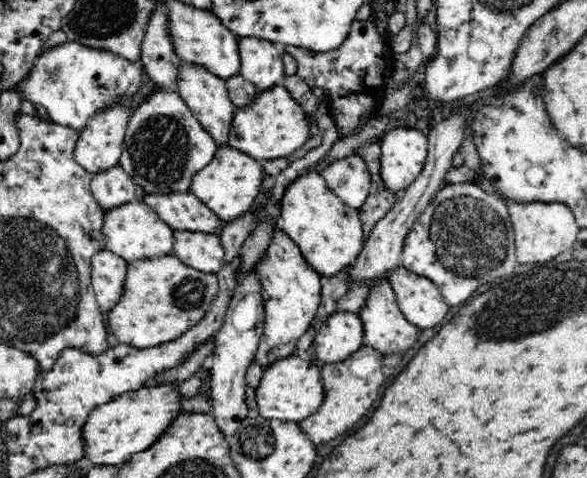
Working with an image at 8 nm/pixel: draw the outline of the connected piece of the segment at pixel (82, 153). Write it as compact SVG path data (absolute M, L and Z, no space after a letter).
M127 100L115 101L114 104L99 108L99 111L91 119L87 120L85 127L79 131L73 151L76 162L92 174L107 171L107 169L119 164L131 115L131 106L129 106Z

